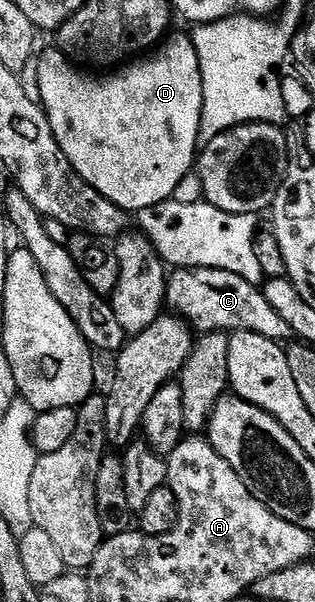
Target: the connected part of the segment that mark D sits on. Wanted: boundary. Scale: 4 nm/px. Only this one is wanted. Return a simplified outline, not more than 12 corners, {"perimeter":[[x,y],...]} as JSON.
{"perimeter":[[189,34],[113,73],[39,54],[76,173],[127,213],[195,166]]}

